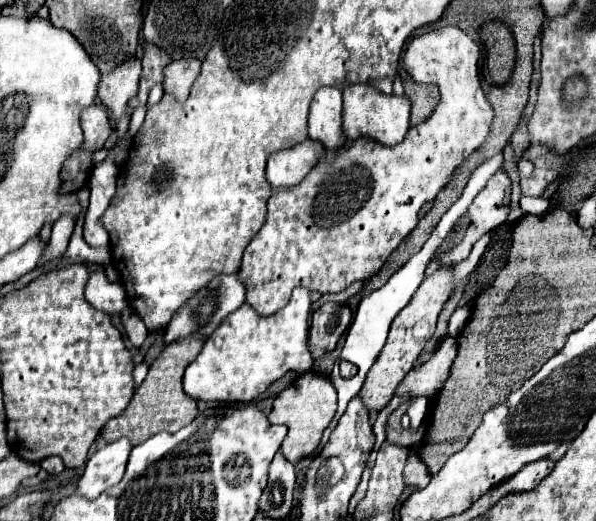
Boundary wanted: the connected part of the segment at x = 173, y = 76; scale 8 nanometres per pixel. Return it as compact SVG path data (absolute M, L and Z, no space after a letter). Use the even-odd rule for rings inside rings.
M185 59L173 61L165 67L163 91L173 95L177 101L185 101L189 97L189 89L201 71L201 61Z

